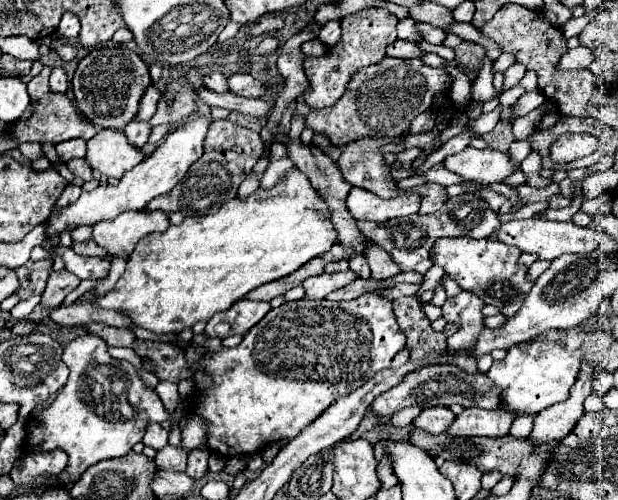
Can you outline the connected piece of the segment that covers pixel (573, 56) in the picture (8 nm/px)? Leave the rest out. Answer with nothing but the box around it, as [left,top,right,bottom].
[556,47,592,71]

